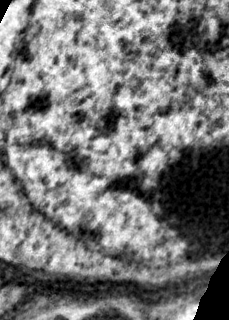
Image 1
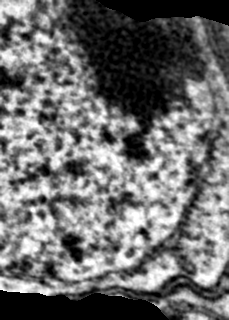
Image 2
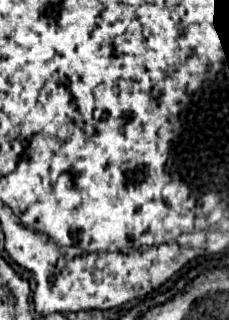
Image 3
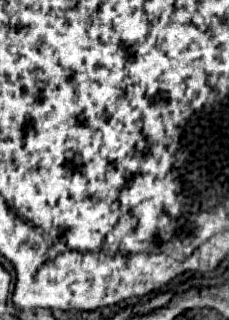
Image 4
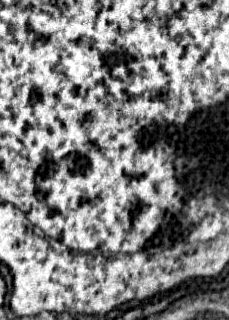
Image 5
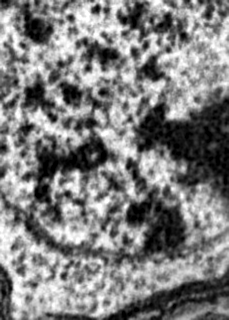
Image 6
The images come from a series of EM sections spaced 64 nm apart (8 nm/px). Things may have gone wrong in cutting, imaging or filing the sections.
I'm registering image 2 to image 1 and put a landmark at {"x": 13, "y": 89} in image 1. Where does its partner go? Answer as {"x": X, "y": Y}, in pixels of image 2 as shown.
{"x": 58, "y": 270}

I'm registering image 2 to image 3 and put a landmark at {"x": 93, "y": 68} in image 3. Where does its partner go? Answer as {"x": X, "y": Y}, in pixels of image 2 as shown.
{"x": 23, "y": 139}

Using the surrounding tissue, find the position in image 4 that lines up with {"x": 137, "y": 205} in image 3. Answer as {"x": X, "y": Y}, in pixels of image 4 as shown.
{"x": 131, "y": 208}

